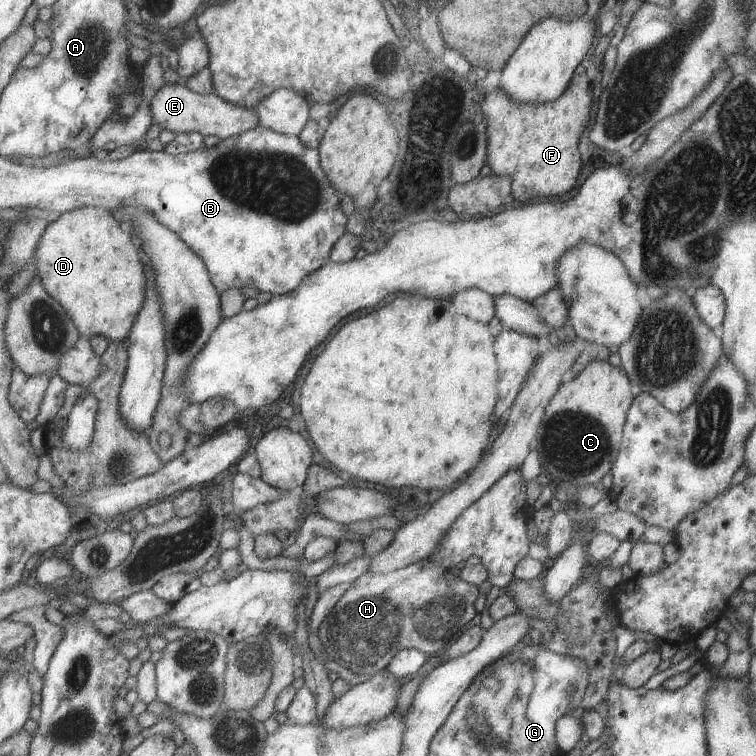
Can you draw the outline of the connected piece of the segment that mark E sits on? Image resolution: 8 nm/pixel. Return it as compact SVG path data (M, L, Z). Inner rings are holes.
M187 80L173 84L165 83L148 102L153 112L153 120L161 128L179 133L200 132L203 136L216 136L219 140L241 136L260 126L258 112L252 108L237 106L215 94L202 95L187 86Z

